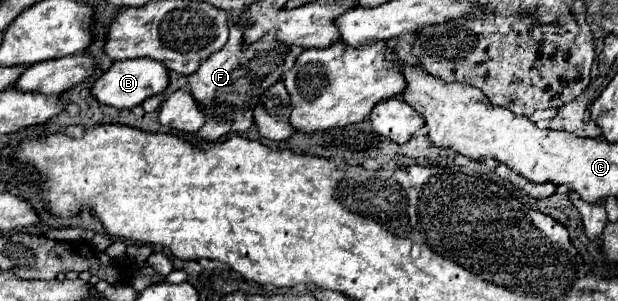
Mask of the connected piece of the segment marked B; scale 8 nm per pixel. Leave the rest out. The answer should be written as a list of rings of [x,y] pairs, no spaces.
[[[134,58],[134,60],[122,60],[114,62],[110,70],[106,70],[94,84],[92,84],[92,96],[100,100],[100,104],[108,104],[114,108],[134,108],[142,104],[146,98],[164,92],[168,86],[168,70],[164,64],[152,60],[152,58]]]

